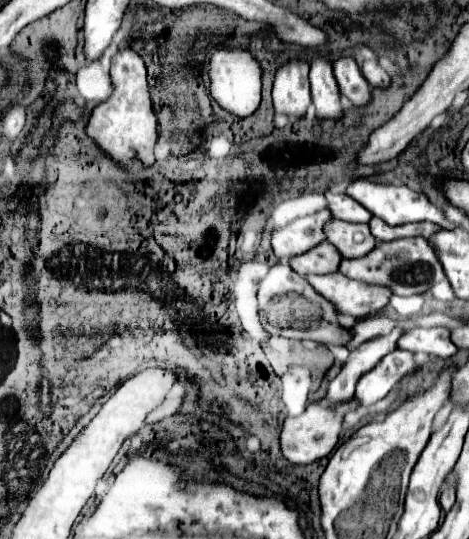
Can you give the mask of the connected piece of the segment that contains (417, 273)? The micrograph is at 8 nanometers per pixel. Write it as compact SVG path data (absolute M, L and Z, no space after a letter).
M398 238L392 242L378 242L374 250L370 250L362 258L342 258L340 274L352 280L366 282L366 284L384 286L392 294L398 294L398 296L422 294L428 288L432 288L432 284L446 278L426 238Z

